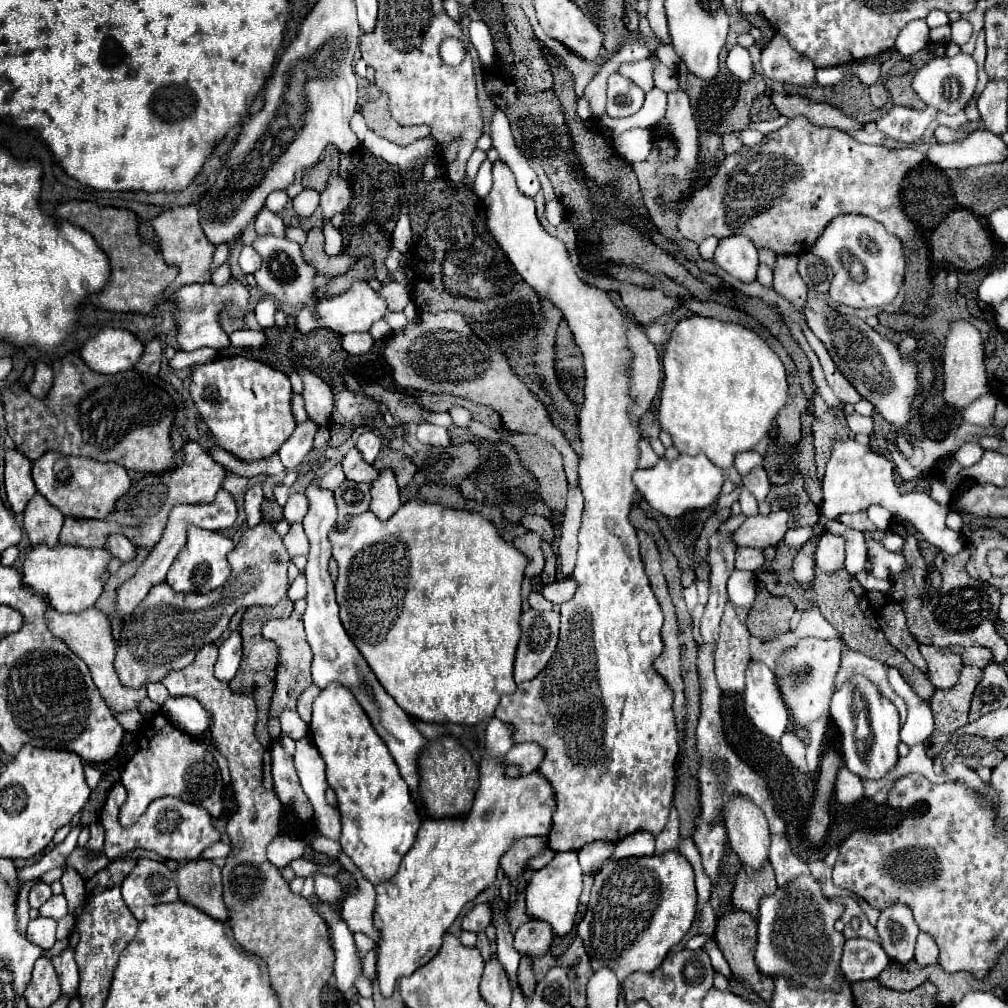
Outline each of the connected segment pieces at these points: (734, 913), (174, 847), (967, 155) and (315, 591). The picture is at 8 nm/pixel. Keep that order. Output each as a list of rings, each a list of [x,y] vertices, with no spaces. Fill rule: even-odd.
[[[729,902],[725,908],[721,908],[721,918],[715,926],[715,940],[725,956],[725,960],[729,962],[731,966],[731,972],[737,980],[741,980],[745,986],[749,986],[761,1000],[765,1000],[767,1004],[771,1002],[773,998],[773,982],[771,978],[759,974],[757,966],[755,966],[755,942],[757,942],[757,926],[755,926],[755,918],[751,914],[745,914],[741,910],[735,910],[735,906]],[[737,926],[743,926],[745,928],[745,934],[743,938],[737,936]]]
[[[117,782],[109,790],[107,802],[101,810],[101,824],[105,828],[105,856],[111,862],[137,848],[157,852],[159,856],[171,858],[177,862],[189,862],[189,860],[197,860],[207,846],[219,842],[219,832],[213,828],[211,816],[201,806],[177,800],[173,796],[163,796],[163,798],[153,800],[149,808],[145,810],[143,818],[139,818],[131,828],[123,828],[119,826],[117,816],[119,816],[119,808],[125,802],[125,798],[127,798],[125,786]]]
[[[975,130],[959,144],[935,144],[927,150],[927,160],[941,170],[995,164],[1007,158],[1007,144],[985,130]]]
[[[315,480],[307,488],[305,496],[309,498],[311,506],[309,506],[309,512],[303,520],[303,528],[305,528],[305,534],[309,538],[309,554],[307,554],[307,566],[305,566],[307,610],[303,614],[303,620],[305,620],[307,640],[309,640],[311,650],[313,650],[313,664],[311,664],[313,684],[317,684],[319,688],[325,688],[331,682],[339,682],[355,694],[357,702],[367,712],[375,732],[383,738],[391,756],[395,758],[395,764],[399,766],[399,772],[411,790],[411,798],[417,804],[417,812],[421,814],[421,818],[427,818],[427,812],[423,810],[421,798],[419,798],[419,764],[417,764],[417,760],[429,742],[417,730],[413,720],[397,706],[397,702],[377,682],[375,674],[369,670],[369,664],[365,662],[365,658],[361,658],[361,652],[351,642],[351,638],[347,636],[347,632],[339,620],[339,606],[335,602],[335,586],[333,586],[333,580],[331,580],[329,570],[327,570],[329,560],[331,560],[329,532],[337,520],[337,506],[333,500],[333,492],[319,488],[319,482]]]

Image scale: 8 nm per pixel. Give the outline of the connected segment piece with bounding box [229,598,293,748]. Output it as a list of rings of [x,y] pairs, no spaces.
[[[283,598],[279,604],[275,606],[253,606],[253,608],[247,608],[245,614],[243,614],[243,620],[241,620],[241,638],[243,638],[243,658],[241,658],[241,666],[239,666],[239,672],[237,676],[229,682],[231,690],[233,692],[239,692],[239,694],[249,694],[255,698],[255,706],[257,706],[257,724],[255,724],[255,736],[259,740],[261,746],[269,748],[271,744],[271,736],[267,732],[267,720],[269,720],[269,704],[271,704],[271,694],[273,694],[273,678],[275,678],[275,666],[277,666],[277,646],[275,642],[263,638],[261,634],[261,628],[267,620],[273,620],[273,618],[285,618],[289,616],[293,610],[293,602],[289,598]]]

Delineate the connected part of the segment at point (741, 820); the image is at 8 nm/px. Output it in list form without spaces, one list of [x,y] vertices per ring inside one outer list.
[[[729,798],[729,818],[725,818],[729,842],[745,866],[759,870],[769,858],[769,826],[765,814],[749,798]]]

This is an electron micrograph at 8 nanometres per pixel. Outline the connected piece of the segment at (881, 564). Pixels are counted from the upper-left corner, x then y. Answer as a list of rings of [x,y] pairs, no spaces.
[[[863,532],[865,534],[865,542],[867,542],[867,550],[869,550],[869,564],[871,564],[871,572],[877,576],[877,578],[889,578],[891,574],[897,574],[901,572],[901,568],[905,566],[905,560],[901,554],[897,552],[889,552],[885,550],[879,542],[871,540],[869,534],[871,532]]]

